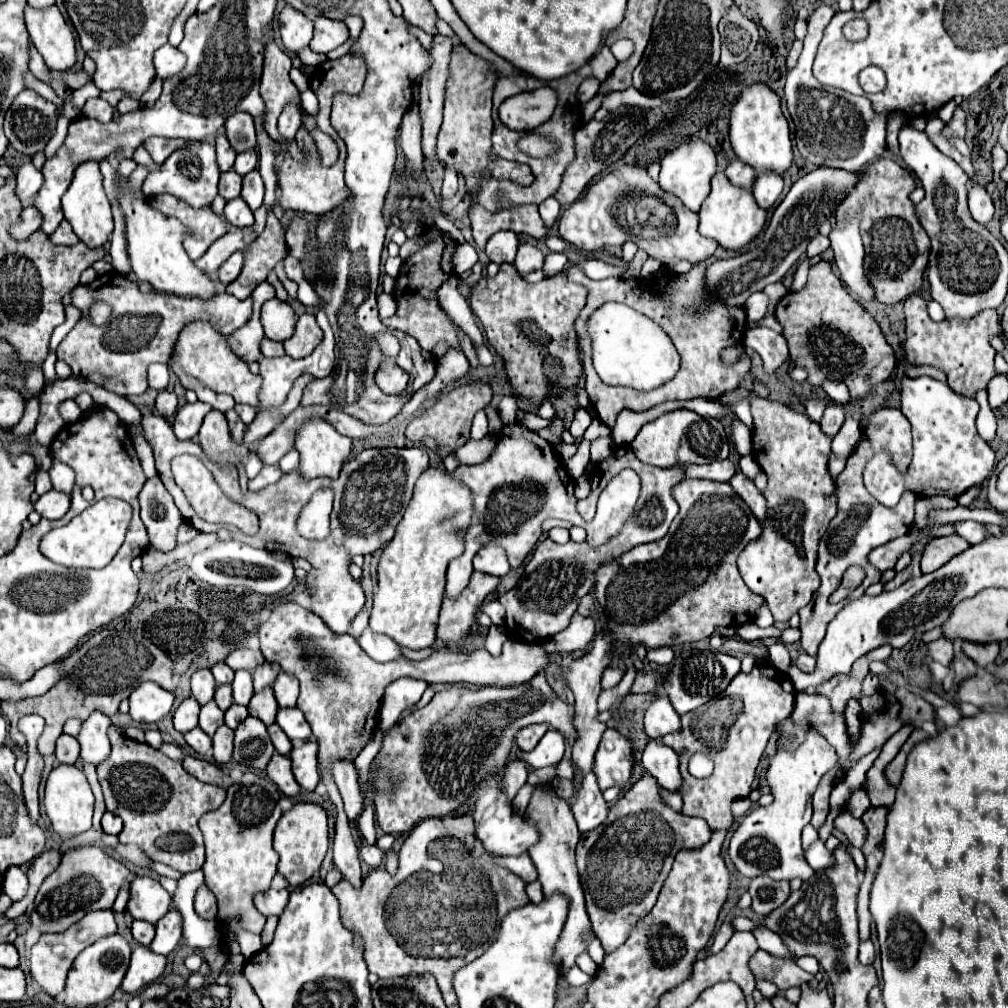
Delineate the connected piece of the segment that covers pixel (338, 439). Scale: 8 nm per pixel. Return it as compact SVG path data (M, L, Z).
M310 418L296 434L296 448L302 456L298 474L312 480L318 476L338 478L352 452L352 440L338 434L322 418Z

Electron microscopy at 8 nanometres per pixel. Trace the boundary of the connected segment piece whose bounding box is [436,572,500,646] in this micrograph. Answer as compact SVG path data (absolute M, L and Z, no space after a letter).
M474 572L466 592L462 592L458 600L444 598L440 622L436 628L436 640L448 646L468 640L476 620L476 610L482 606L484 598L498 588L498 584L500 584L498 576Z

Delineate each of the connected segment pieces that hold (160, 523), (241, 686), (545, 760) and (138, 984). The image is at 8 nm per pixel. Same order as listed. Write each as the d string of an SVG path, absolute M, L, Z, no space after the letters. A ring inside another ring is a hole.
M158 476L146 480L140 492L140 518L148 528L150 538L166 538L166 552L176 546L176 526L180 526L182 514L168 512L178 510L172 496L166 492L162 480Z
M242 670L236 672L236 678L232 682L232 690L234 690L234 704L242 704L248 706L250 698L254 696L254 688L252 688L252 674Z
M550 728L544 738L538 742L538 746L532 752L518 752L516 758L526 760L532 768L544 768L550 764L558 764L564 756L564 736Z
M138 946L132 952L130 966L128 966L128 972L126 972L124 980L122 980L120 990L124 994L130 994L130 996L142 992L148 984L156 982L162 976L164 966L166 966L166 958L164 956L154 954L146 946Z

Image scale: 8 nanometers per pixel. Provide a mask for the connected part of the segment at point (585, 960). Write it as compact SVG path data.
M582 952L582 954L576 958L576 964L578 964L578 968L580 968L582 972L586 972L588 976L596 974L596 970L598 970L598 964L596 964L586 952Z

